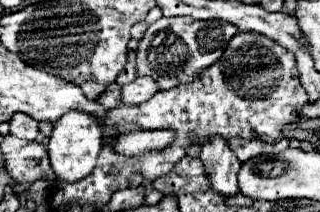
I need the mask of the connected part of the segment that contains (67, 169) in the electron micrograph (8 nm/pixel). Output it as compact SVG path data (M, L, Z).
M73 109L73 111L65 113L61 119L57 119L53 123L53 133L51 133L49 145L47 145L51 167L53 167L55 175L69 183L87 177L95 167L97 153L101 151L101 139L103 139L101 125L91 113L81 113L81 111Z

